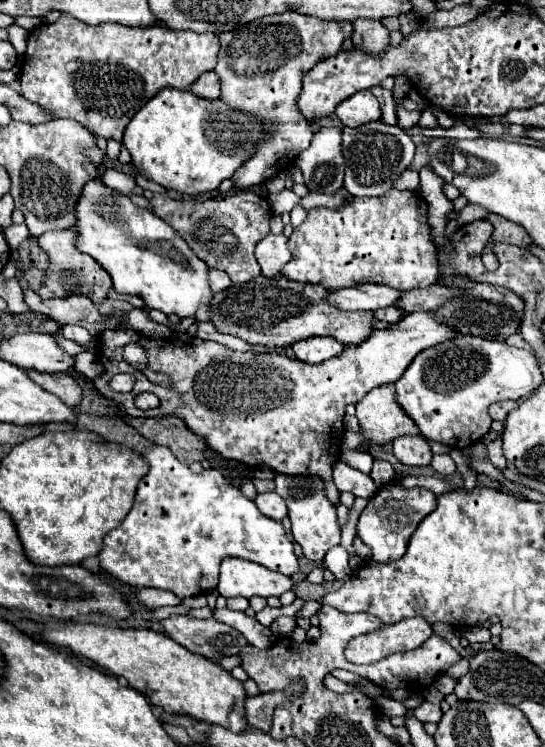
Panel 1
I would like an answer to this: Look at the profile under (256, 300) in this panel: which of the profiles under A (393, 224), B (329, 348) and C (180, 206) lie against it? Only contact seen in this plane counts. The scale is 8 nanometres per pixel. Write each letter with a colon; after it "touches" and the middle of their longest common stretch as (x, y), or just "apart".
A: touches (306, 283)
B: touches (321, 336)
C: touches (246, 281)

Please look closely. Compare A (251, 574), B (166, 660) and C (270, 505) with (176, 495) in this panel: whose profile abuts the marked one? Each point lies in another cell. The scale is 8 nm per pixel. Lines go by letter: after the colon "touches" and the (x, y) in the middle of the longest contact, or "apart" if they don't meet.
A: touches (251, 561)
B: apart
C: touches (263, 513)

